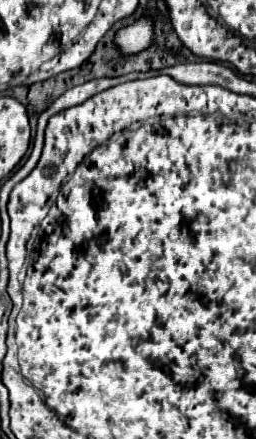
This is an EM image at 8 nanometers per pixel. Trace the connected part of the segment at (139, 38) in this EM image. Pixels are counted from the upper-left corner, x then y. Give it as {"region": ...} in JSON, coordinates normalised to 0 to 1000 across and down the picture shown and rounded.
{"region":[[[582,39],[535,43],[520,57],[473,66],[449,84],[449,103],[480,125],[520,125],[574,112],[598,98],[598,48]]]}

